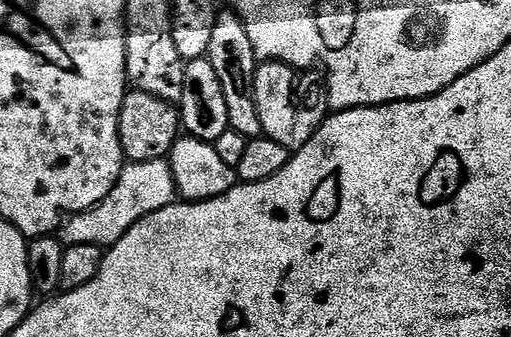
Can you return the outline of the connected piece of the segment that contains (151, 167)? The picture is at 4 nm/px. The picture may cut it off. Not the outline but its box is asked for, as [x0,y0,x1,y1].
[60,160,175,247]

